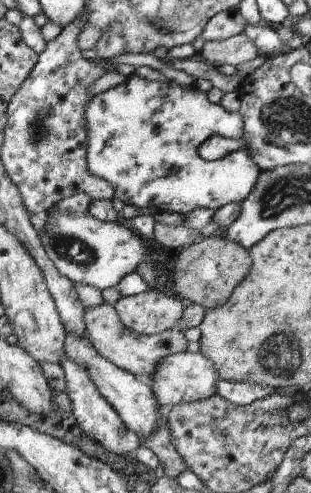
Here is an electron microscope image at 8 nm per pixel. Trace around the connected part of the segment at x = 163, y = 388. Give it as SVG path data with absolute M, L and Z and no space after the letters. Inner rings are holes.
M184 351L166 356L156 372L152 374L149 382L160 406L167 409L178 403L208 400L216 394L219 380L221 376L218 369L209 357L205 357L200 351L197 353Z

